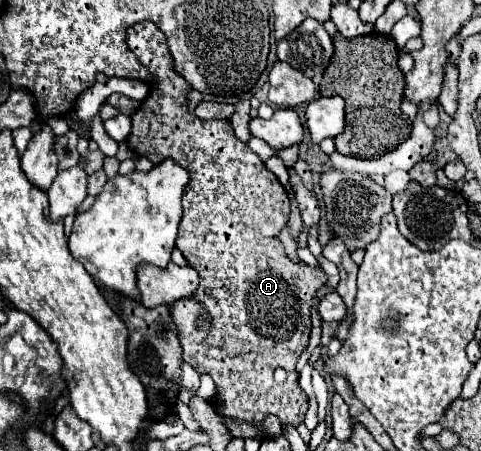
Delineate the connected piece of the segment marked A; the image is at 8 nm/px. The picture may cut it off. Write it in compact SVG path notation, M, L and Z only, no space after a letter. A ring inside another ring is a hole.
M146 21L134 25L126 39L132 53L156 79L150 83L150 93L138 111L130 115L132 129L126 143L136 157L146 157L154 165L172 159L190 175L182 199L184 217L180 221L176 247L182 251L188 265L200 273L200 287L188 301L176 301L170 307L182 341L182 359L198 373L208 373L214 379L218 393L212 403L218 405L218 413L238 421L256 423L258 427L262 419L272 413L280 417L282 425L298 425L304 421L308 399L298 387L296 361L308 345L312 295L326 283L326 275L322 269L298 265L286 257L284 247L278 241L278 231L288 223L290 201L276 175L234 135L228 121L202 121L188 111L188 93L192 87L176 73L164 33ZM276 367L286 371L288 377L284 383L274 381Z

